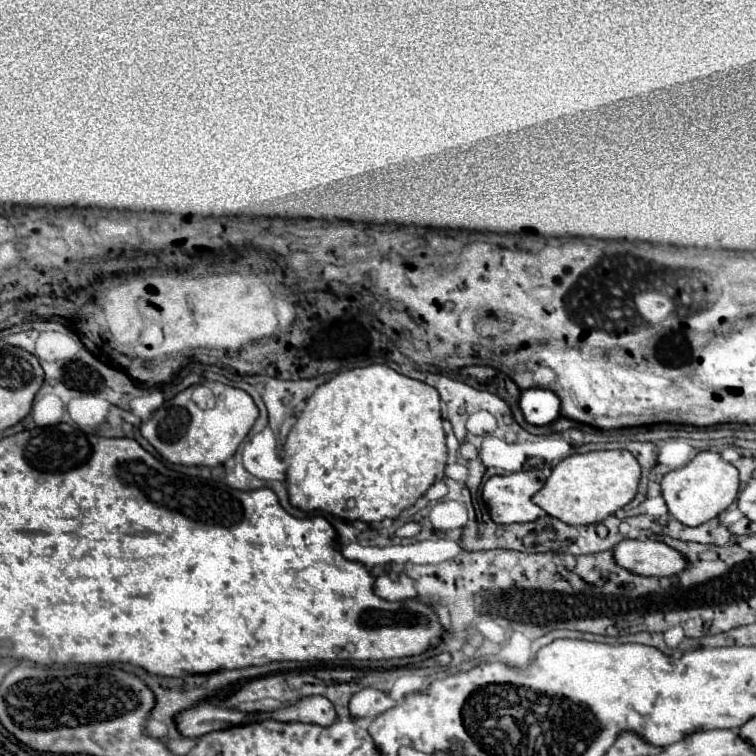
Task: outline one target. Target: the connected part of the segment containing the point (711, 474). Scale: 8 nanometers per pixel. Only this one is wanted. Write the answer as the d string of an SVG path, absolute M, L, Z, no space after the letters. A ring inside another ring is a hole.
M698 452L694 460L684 468L672 470L662 478L662 496L666 500L666 506L670 514L684 526L700 526L702 522L716 518L736 500L738 490L738 470L732 464L724 462L716 452Z

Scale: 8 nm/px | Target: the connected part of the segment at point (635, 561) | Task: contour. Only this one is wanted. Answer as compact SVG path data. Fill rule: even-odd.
M622 540L614 546L614 558L642 576L674 576L688 566L684 554L658 540Z

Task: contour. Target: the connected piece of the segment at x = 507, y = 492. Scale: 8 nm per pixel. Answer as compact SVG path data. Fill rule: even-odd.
M522 470L506 476L492 476L482 488L482 500L488 506L490 518L496 524L514 524L514 522L534 522L546 512L532 502L532 496L544 486L546 478L540 470Z

